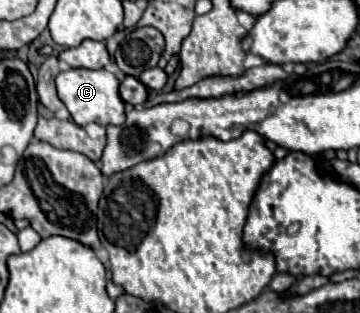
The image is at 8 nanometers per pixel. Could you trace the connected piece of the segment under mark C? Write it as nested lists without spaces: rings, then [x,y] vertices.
[[[70,68],[56,76],[58,96],[72,114],[72,120],[78,126],[86,126],[88,122],[96,122],[100,126],[120,126],[126,120],[126,102],[122,102],[118,92],[118,78],[108,70],[86,70],[86,68]]]

